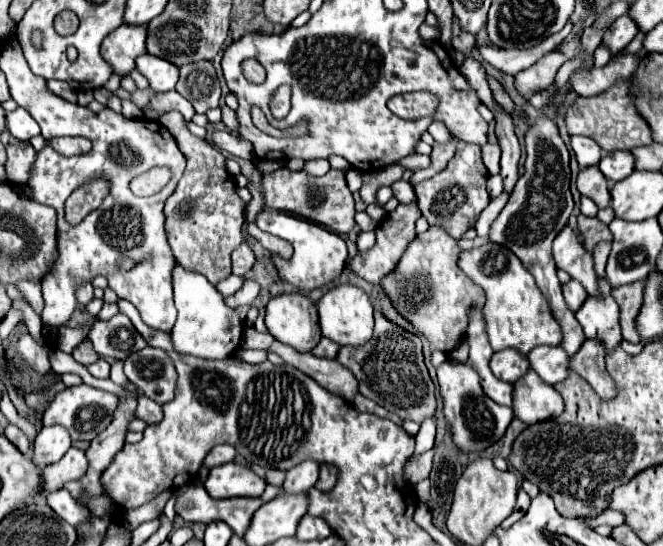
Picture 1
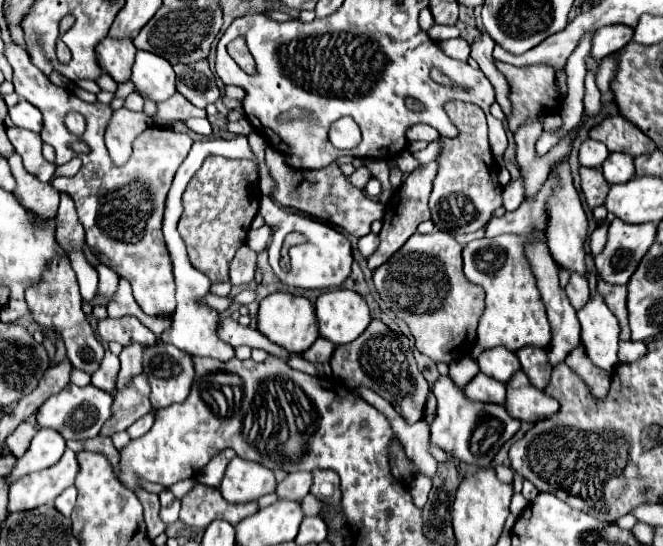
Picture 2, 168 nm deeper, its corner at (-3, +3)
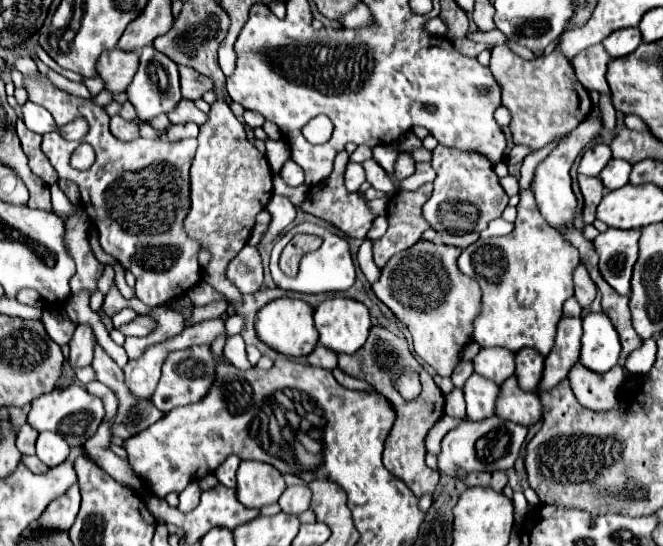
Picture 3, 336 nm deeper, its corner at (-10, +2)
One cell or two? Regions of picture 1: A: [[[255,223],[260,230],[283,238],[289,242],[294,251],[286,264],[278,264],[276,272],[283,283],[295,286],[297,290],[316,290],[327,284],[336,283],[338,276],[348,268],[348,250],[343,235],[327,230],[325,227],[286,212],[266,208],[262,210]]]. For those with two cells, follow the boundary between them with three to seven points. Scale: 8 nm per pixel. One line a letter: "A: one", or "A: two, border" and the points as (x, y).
A: one

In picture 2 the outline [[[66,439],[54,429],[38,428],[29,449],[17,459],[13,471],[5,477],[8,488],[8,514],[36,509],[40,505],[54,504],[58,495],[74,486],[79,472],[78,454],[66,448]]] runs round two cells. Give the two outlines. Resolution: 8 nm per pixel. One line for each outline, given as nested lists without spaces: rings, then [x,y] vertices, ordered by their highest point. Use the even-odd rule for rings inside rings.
[[[38,428],[27,452],[17,459],[13,471],[5,477],[7,488],[11,488],[13,483],[28,473],[41,471],[58,463],[66,451],[65,442],[66,439],[54,429]]]
[[[66,448],[58,463],[20,477],[11,488],[8,488],[8,514],[54,504],[58,495],[74,486],[78,472],[78,454]]]

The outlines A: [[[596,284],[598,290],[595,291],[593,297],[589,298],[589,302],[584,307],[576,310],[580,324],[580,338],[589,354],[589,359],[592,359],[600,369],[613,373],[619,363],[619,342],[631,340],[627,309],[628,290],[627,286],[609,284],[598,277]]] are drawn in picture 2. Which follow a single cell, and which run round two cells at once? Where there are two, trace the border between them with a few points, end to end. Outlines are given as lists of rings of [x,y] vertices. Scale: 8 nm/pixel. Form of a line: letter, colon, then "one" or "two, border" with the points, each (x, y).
A: two, border (598, 290), (608, 309), (618, 320), (620, 340)

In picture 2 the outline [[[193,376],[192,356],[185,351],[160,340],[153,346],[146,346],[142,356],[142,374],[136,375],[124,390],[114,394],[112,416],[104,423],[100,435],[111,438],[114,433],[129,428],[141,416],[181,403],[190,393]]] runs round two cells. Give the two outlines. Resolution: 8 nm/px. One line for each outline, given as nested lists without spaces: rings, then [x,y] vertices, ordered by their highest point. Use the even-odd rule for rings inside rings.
[[[161,342],[146,346],[142,356],[142,374],[145,375],[150,388],[151,406],[154,410],[163,409],[181,403],[190,393],[194,376],[192,356],[178,347]]]
[[[143,374],[136,375],[132,383],[124,387],[124,390],[114,394],[112,416],[108,419],[108,422],[104,423],[100,435],[111,438],[114,433],[126,430],[132,423],[138,421],[141,416],[145,416],[151,412],[154,412],[154,407],[151,406],[150,388],[147,378]]]

